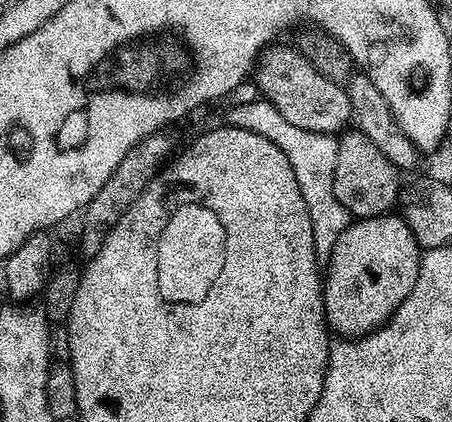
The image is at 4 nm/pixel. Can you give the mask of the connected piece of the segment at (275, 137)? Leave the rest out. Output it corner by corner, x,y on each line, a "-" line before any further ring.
256,97
252,103
239,103
236,107
229,108
226,122
232,127
249,129
263,137
265,141
271,141
277,149
281,149
281,153
285,153
285,157
289,157
289,165
293,165
297,185
301,188
301,197
305,197
305,209
309,209
309,221
313,221
315,255
320,261
330,260
337,241
345,233
345,229
350,227
353,222
353,217
339,204
337,197
333,197
333,173
337,173
339,143
332,136
309,133
309,129
300,129
290,121
285,121
285,117
281,117
281,113
277,113
277,109
262,97

